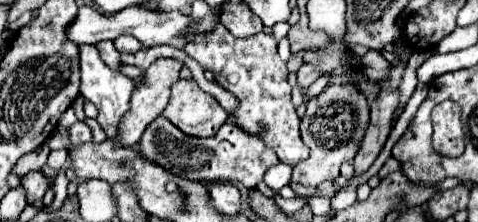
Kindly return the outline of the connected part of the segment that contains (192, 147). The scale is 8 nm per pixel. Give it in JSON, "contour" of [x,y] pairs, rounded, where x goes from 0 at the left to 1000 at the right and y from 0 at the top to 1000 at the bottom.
{"contour":[[[333,518],[299,599],[291,635],[291,680],[308,698],[316,734],[337,743],[354,779],[395,806],[395,815],[429,815],[429,824],[504,824],[517,851],[529,851],[546,806],[559,752],[584,734],[579,698],[567,689],[563,662],[554,662],[550,626],[533,626],[533,608],[517,608],[504,572],[492,572],[492,554],[471,554],[450,617],[395,617],[374,572],[366,572],[349,527]]]}

